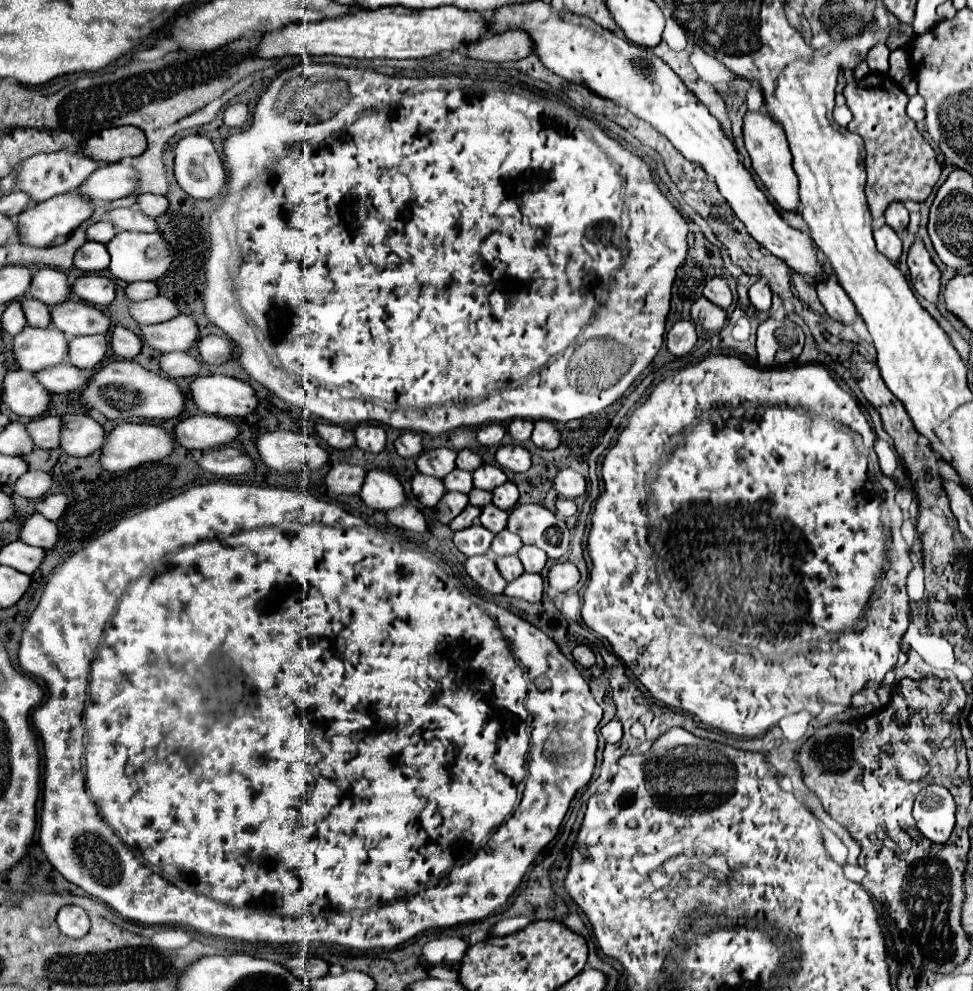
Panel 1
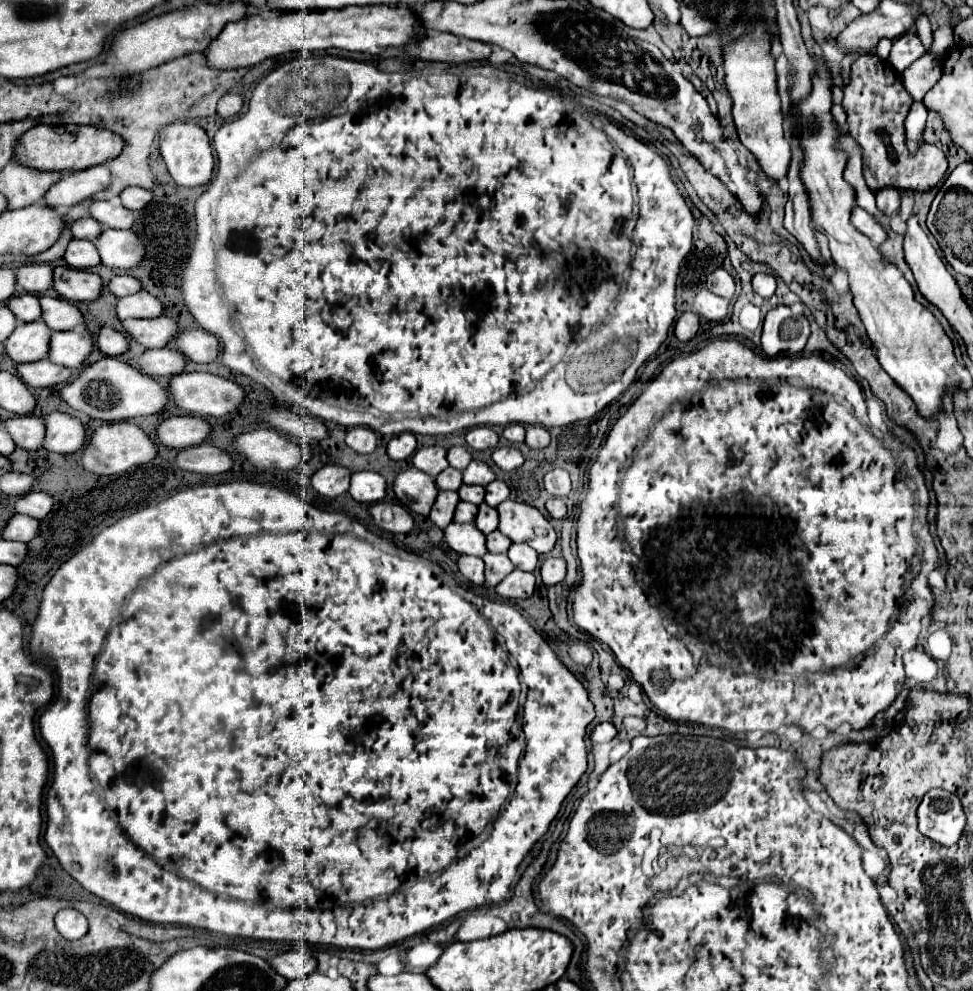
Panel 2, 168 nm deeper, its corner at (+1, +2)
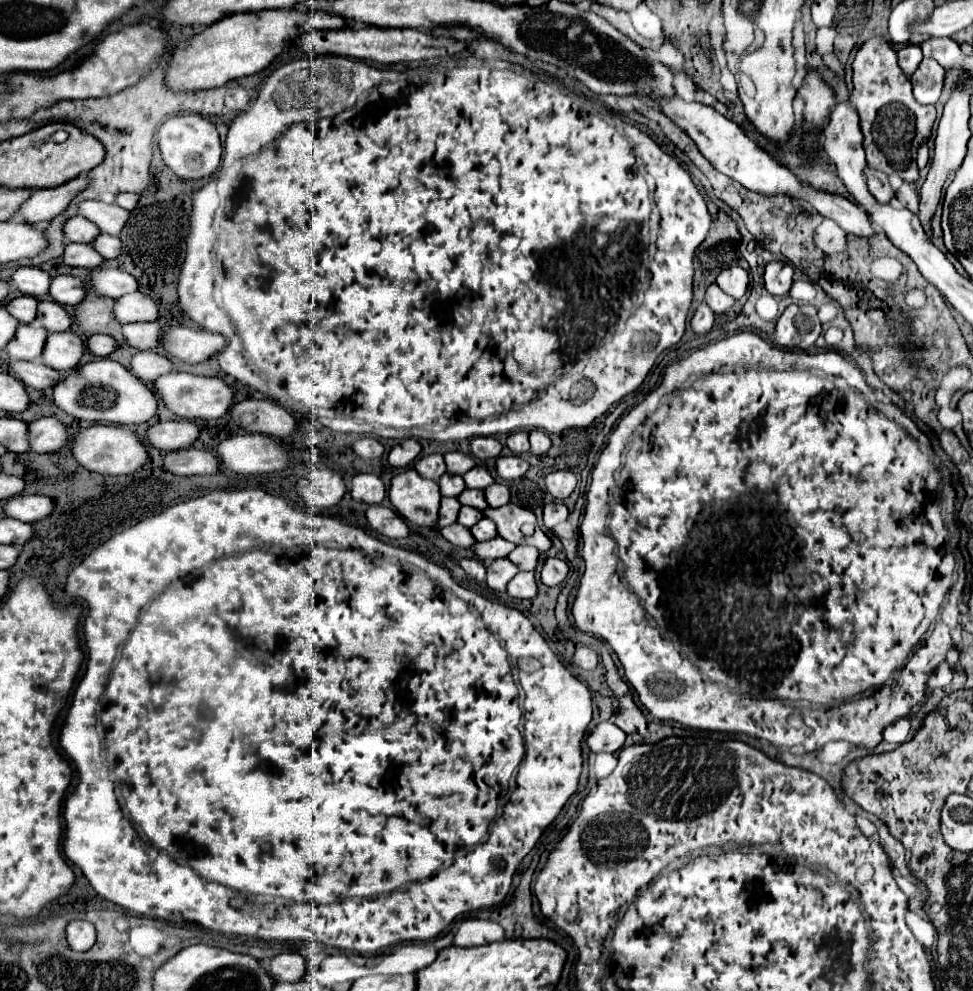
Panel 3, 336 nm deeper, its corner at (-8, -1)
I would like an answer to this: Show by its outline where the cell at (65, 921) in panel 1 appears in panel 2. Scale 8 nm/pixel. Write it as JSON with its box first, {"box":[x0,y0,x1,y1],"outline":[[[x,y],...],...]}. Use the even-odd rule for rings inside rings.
{"box":[55,909,87,941],"outline":[[[63,909],[55,915],[55,927],[61,933],[61,937],[75,941],[87,933],[87,919],[77,909]]]}

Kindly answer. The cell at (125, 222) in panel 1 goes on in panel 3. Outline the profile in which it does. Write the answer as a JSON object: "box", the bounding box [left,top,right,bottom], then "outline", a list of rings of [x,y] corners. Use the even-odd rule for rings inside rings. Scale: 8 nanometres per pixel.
{"box":[78,200,130,236],"outline":[[[88,200],[82,202],[78,206],[78,214],[88,218],[90,222],[94,222],[102,232],[118,236],[122,232],[122,228],[126,226],[130,212],[116,206],[116,204],[106,204],[106,202],[98,202],[98,200]]]}

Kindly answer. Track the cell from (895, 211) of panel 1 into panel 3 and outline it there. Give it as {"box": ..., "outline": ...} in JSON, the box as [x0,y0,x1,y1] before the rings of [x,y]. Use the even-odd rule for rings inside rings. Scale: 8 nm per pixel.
{"box":[866,168,896,204],"outline":[[[866,168],[866,176],[868,176],[868,188],[876,200],[880,200],[882,204],[888,204],[890,200],[896,198],[896,190],[892,188],[888,174]]]}

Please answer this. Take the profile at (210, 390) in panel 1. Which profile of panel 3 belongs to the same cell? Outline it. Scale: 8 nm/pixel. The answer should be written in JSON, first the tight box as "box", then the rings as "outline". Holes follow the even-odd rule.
{"box":[156,372,234,420],"outline":[[[170,372],[166,376],[160,376],[156,382],[156,390],[162,394],[164,404],[178,416],[186,418],[186,420],[214,420],[214,418],[222,418],[224,414],[228,414],[228,410],[234,404],[234,392],[232,388],[220,380],[220,378],[208,378],[208,376],[194,376],[188,372]]]}

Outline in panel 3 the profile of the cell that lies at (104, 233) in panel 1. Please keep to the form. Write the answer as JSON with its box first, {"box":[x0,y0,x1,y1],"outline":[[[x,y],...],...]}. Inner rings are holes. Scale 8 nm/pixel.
{"box":[64,214,100,242],"outline":[[[78,214],[66,222],[64,234],[70,242],[90,242],[86,238],[96,238],[100,234],[100,228],[96,224],[90,224],[90,220],[86,220]]]}

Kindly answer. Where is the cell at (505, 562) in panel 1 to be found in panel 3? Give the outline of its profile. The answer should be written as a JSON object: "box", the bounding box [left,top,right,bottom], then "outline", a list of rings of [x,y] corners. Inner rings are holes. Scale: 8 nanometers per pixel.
{"box":[486,558,518,592],"outline":[[[508,558],[492,560],[486,568],[488,572],[488,586],[498,592],[506,592],[506,584],[518,574],[518,568]]]}

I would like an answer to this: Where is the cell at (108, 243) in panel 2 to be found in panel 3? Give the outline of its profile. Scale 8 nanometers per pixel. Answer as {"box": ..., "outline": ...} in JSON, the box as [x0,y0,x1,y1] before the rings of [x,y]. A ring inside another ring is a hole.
{"box":[92,234,124,260],"outline":[[[100,234],[92,246],[96,248],[96,252],[100,252],[106,260],[112,260],[112,258],[120,258],[122,252],[124,252],[124,244],[118,236],[110,236],[110,234]]]}

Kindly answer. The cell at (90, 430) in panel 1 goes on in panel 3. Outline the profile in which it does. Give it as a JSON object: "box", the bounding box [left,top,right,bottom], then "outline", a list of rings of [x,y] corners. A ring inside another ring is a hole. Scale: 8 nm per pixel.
{"box":[30,416,70,452],"outline":[[[54,416],[30,422],[30,444],[34,452],[58,452],[70,446],[68,428]]]}

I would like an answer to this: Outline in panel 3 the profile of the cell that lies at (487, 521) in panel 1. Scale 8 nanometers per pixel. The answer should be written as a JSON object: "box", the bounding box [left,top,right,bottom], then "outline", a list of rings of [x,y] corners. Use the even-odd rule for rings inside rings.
{"box":[472,518,498,542],"outline":[[[482,518],[478,524],[474,524],[472,528],[472,534],[474,534],[474,538],[478,540],[478,542],[482,542],[482,540],[492,540],[494,536],[498,536],[498,532],[496,532],[496,524],[490,520],[490,518]]]}

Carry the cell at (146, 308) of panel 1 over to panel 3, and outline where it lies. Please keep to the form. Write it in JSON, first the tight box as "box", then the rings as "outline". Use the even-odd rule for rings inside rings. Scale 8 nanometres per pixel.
{"box":[114,292,158,324],"outline":[[[132,292],[116,300],[114,304],[114,314],[120,324],[130,324],[130,322],[154,322],[158,320],[158,304],[142,294],[142,292]]]}

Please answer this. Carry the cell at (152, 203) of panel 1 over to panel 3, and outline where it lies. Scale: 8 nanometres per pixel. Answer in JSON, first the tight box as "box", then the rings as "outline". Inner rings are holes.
{"box":[116,194,140,210],"outline":[[[118,194],[116,204],[122,206],[122,208],[126,208],[126,210],[134,210],[136,204],[138,204],[138,200],[140,200],[138,194]]]}

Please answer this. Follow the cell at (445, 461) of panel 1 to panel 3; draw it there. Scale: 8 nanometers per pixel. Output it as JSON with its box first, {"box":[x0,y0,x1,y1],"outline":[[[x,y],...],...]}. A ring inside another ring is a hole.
{"box":[414,454,446,480],"outline":[[[430,454],[430,456],[424,456],[424,458],[420,458],[420,460],[414,462],[414,468],[416,468],[424,478],[438,480],[438,478],[446,472],[444,456],[442,456],[442,454]]]}

